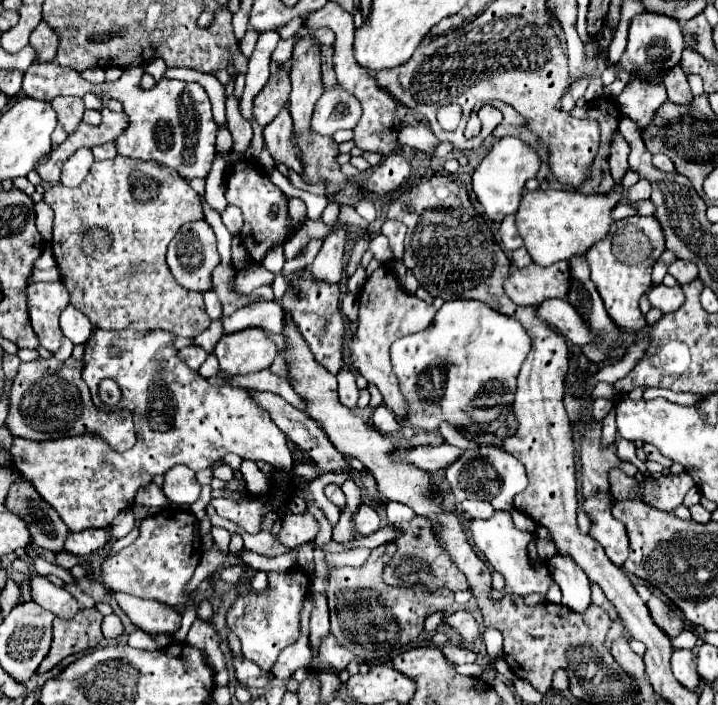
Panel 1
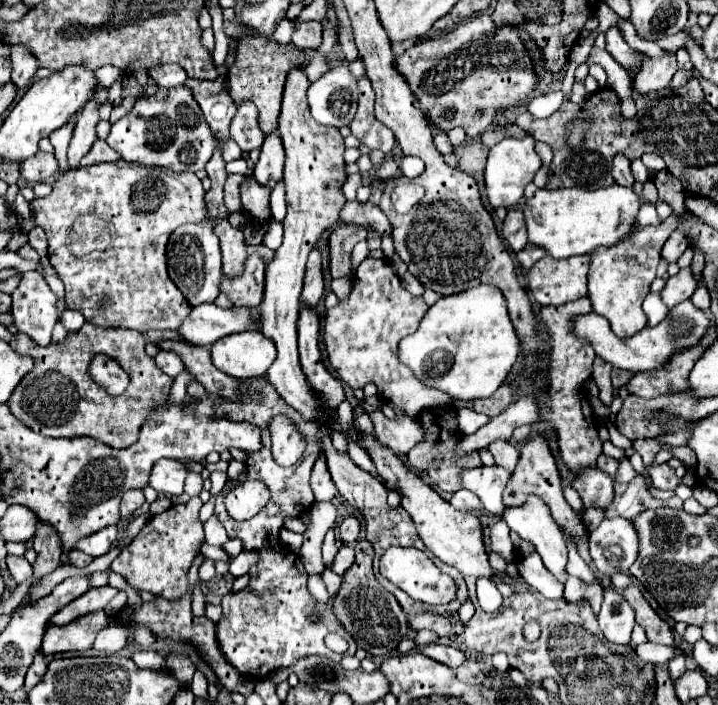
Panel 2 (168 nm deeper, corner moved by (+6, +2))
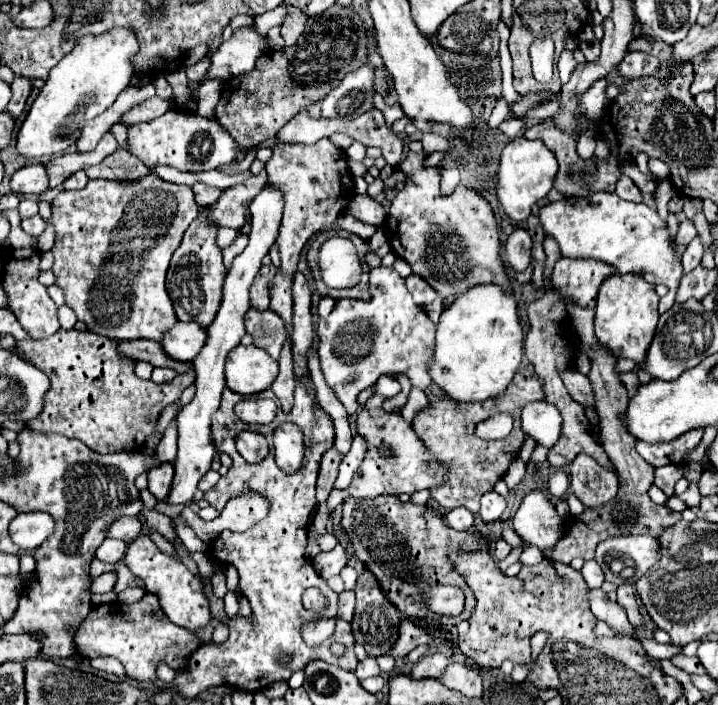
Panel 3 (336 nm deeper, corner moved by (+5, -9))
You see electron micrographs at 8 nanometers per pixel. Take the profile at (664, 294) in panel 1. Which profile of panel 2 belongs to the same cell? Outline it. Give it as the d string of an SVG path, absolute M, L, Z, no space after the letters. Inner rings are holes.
M685 267L685 269L679 269L677 275L667 279L665 289L661 291L661 297L667 303L667 307L673 307L673 305L689 299L697 287L699 287L699 281L697 281L693 269Z

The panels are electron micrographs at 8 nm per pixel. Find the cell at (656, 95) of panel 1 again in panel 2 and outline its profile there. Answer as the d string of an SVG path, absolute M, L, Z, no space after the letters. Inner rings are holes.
M667 53L663 57L649 57L641 71L635 77L635 87L639 93L649 93L649 91L659 91L665 89L673 75L677 73L677 59L675 53Z

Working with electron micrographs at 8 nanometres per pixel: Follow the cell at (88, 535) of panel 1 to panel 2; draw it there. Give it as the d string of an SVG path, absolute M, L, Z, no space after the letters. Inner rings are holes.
M105 527L105 529L93 533L93 537L81 539L77 543L77 549L91 555L91 557L101 557L113 547L113 543L117 541L117 533L119 533L117 527Z

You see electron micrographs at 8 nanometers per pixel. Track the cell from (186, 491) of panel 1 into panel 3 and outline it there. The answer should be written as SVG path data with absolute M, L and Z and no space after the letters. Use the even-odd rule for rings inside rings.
M160 464L148 472L148 490L154 494L156 500L164 502L172 488L172 476L174 466L172 464Z

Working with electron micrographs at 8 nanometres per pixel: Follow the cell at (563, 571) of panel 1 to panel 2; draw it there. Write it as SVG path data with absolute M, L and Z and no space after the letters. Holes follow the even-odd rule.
M529 495L527 501L519 507L509 507L505 509L503 513L503 519L507 521L509 529L511 531L517 531L523 539L527 539L529 543L535 545L537 553L541 555L545 567L561 581L567 579L567 573L565 573L565 565L567 565L567 547L565 547L565 537L563 537L563 531L561 527L555 523L555 519L551 517L551 511L549 507L545 505L545 501L537 495Z

